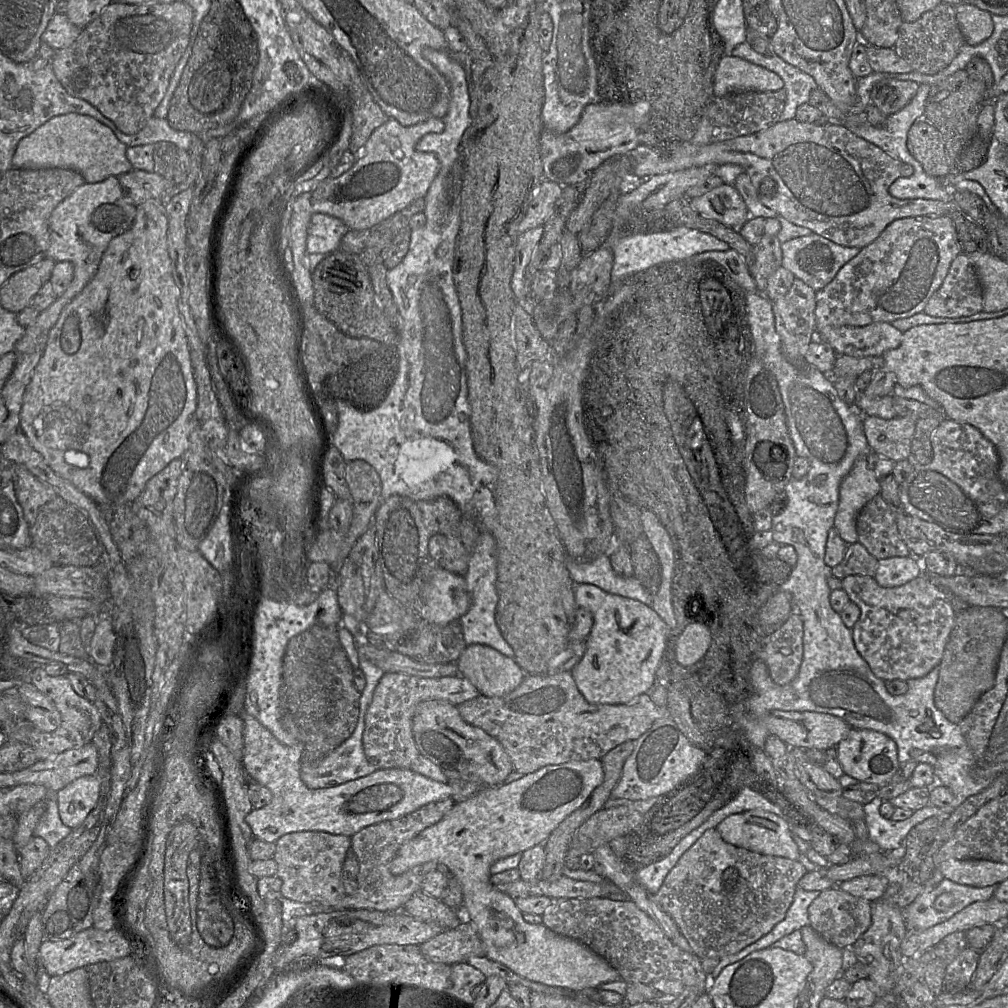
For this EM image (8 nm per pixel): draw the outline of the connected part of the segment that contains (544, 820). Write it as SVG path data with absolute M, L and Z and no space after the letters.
M589 759L547 765L513 782L485 787L470 798L456 803L439 822L404 843L390 861L389 870L393 875L400 875L416 865L429 861L436 861L445 866L461 884L463 915L476 927L485 948L485 955L507 966L523 978L574 992L586 988L598 988L603 983L617 981L621 978L618 971L584 943L559 935L544 924L525 922L515 899L500 891L490 880L492 875L490 868L496 861L518 853L522 854L529 848L544 844L558 825L583 805L603 779L601 760Z

